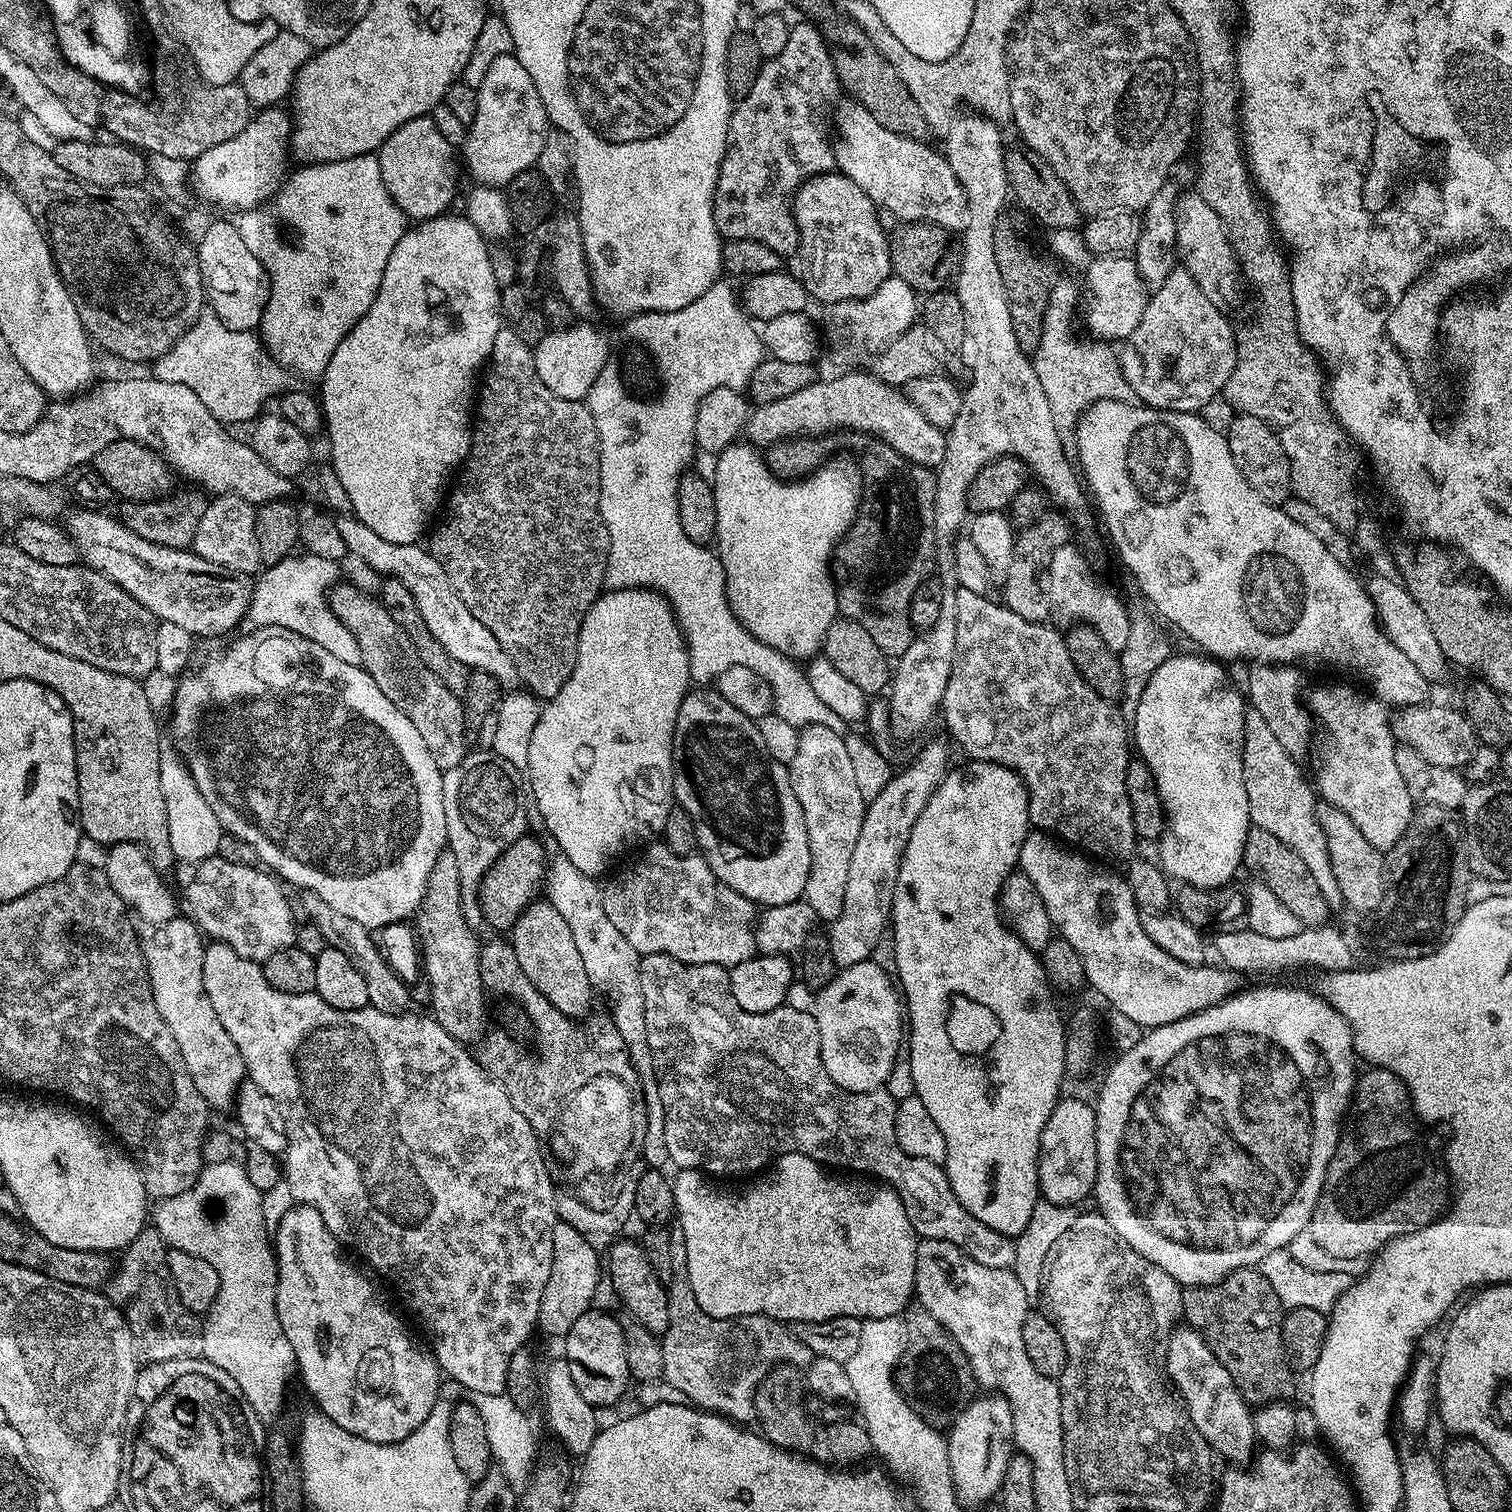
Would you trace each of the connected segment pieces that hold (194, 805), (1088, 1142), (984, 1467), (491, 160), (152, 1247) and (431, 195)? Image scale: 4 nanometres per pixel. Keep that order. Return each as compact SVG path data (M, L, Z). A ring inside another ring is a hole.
M161 747L158 758L158 779L162 786L162 802L166 802L166 826L170 834L170 850L177 861L189 866L201 864L221 851L222 829L214 810L202 798L202 790L194 782L184 758L175 747Z
M1065 1095L1054 1106L1054 1112L1046 1122L1046 1130L1040 1135L1038 1154L1038 1178L1040 1195L1058 1206L1080 1206L1084 1199L1093 1195L1098 1174L1098 1146L1096 1145L1096 1109L1084 1100Z
M984 1394L984 1397L973 1398L959 1418L953 1422L946 1432L948 1453L950 1454L950 1474L954 1478L956 1493L965 1509L972 1510L975 1504L984 1504L988 1499L995 1497L1002 1486L1002 1474L1006 1474L1006 1466L1014 1455L1012 1442L1012 1411L999 1394Z
M513 54L498 58L486 78L478 81L476 88L478 110L474 122L467 125L462 145L462 164L480 186L506 186L514 177L536 168L536 159L542 154L542 146L550 131L550 121L546 114L546 106L542 106L542 98L538 94L538 86L526 74L522 62Z
M145 1227L138 1238L123 1249L110 1281L110 1299L113 1304L122 1306L137 1353L150 1364L200 1356L204 1350L201 1321L197 1313L182 1306L182 1298L178 1298L178 1290L170 1278L168 1249L155 1227Z
M431 115L419 116L394 130L378 149L382 182L394 202L409 218L442 216L456 196L456 179L462 176L457 145L446 142Z

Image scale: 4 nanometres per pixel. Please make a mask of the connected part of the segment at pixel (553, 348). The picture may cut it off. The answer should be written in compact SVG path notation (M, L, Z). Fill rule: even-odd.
M574 322L568 328L550 330L542 342L534 346L532 353L538 378L558 394L558 398L584 400L590 386L594 386L598 374L610 362L608 340L592 325L592 322Z

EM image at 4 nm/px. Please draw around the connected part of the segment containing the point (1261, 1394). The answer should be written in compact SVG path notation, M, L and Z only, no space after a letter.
M1256 1266L1234 1270L1218 1284L1197 1284L1185 1287L1182 1291L1182 1316L1187 1327L1194 1329L1206 1342L1206 1346L1210 1346L1214 1358L1226 1366L1226 1374L1234 1378L1234 1386L1252 1406L1288 1402L1296 1392L1296 1384L1292 1381L1294 1373L1282 1350L1285 1311L1278 1294Z

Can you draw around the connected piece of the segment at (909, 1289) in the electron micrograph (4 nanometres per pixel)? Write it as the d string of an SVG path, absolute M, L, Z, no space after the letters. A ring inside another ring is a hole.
M786 1152L777 1156L775 1168L776 1172L770 1173L768 1180L752 1178L744 1182L749 1184L744 1184L741 1188L719 1188L716 1185L719 1183L713 1182L698 1168L686 1168L675 1173L677 1176L672 1180L676 1203L674 1216L686 1238L686 1266L694 1298L698 1298L698 1306L702 1306L702 1310L716 1320L729 1320L735 1316L768 1316L771 1320L801 1324L822 1322L839 1316L857 1316L863 1321L900 1316L914 1296L918 1243L916 1231L910 1226L910 1218L906 1218L902 1198L898 1198L898 1194L883 1182L869 1182L864 1178L839 1180L836 1177L839 1175L833 1174L825 1165L801 1152Z

